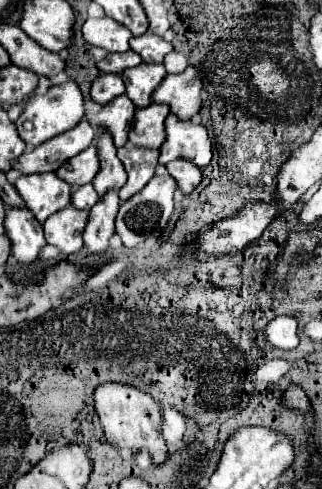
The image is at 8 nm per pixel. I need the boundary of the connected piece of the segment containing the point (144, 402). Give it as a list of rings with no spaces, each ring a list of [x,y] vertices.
[[[104,383],[94,393],[96,411],[106,433],[106,441],[128,457],[136,457],[142,449],[148,449],[150,459],[156,467],[162,467],[168,461],[168,447],[162,437],[162,407],[148,395],[138,391],[136,387],[128,387],[122,383]]]

